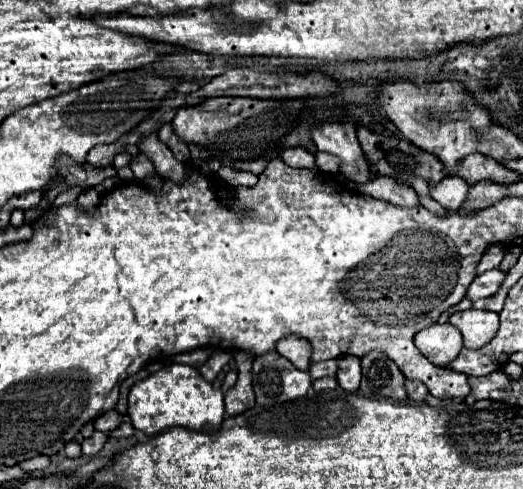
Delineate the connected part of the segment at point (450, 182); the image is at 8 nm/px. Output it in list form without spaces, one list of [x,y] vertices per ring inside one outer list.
[[[445,176],[445,180],[441,180],[435,188],[429,190],[431,190],[431,198],[435,198],[441,206],[457,212],[467,200],[469,184],[459,176]]]

